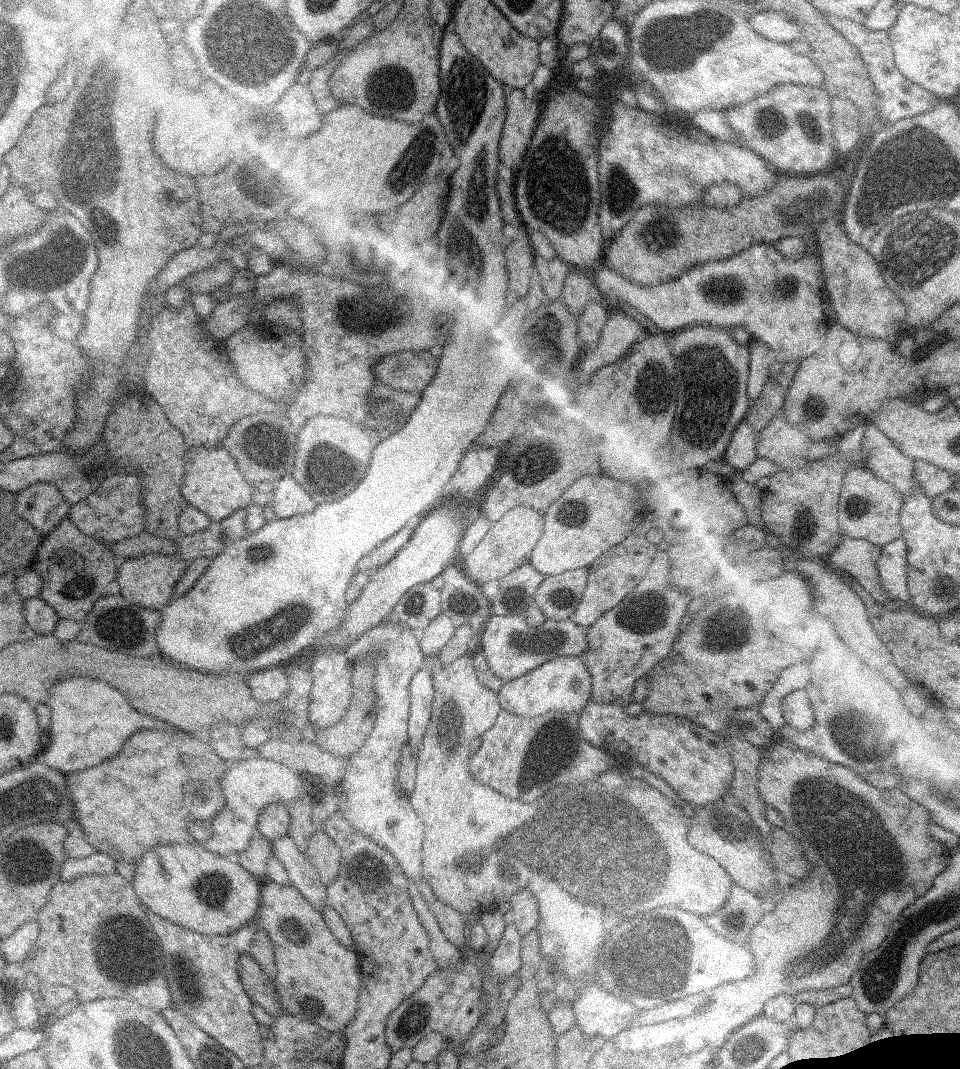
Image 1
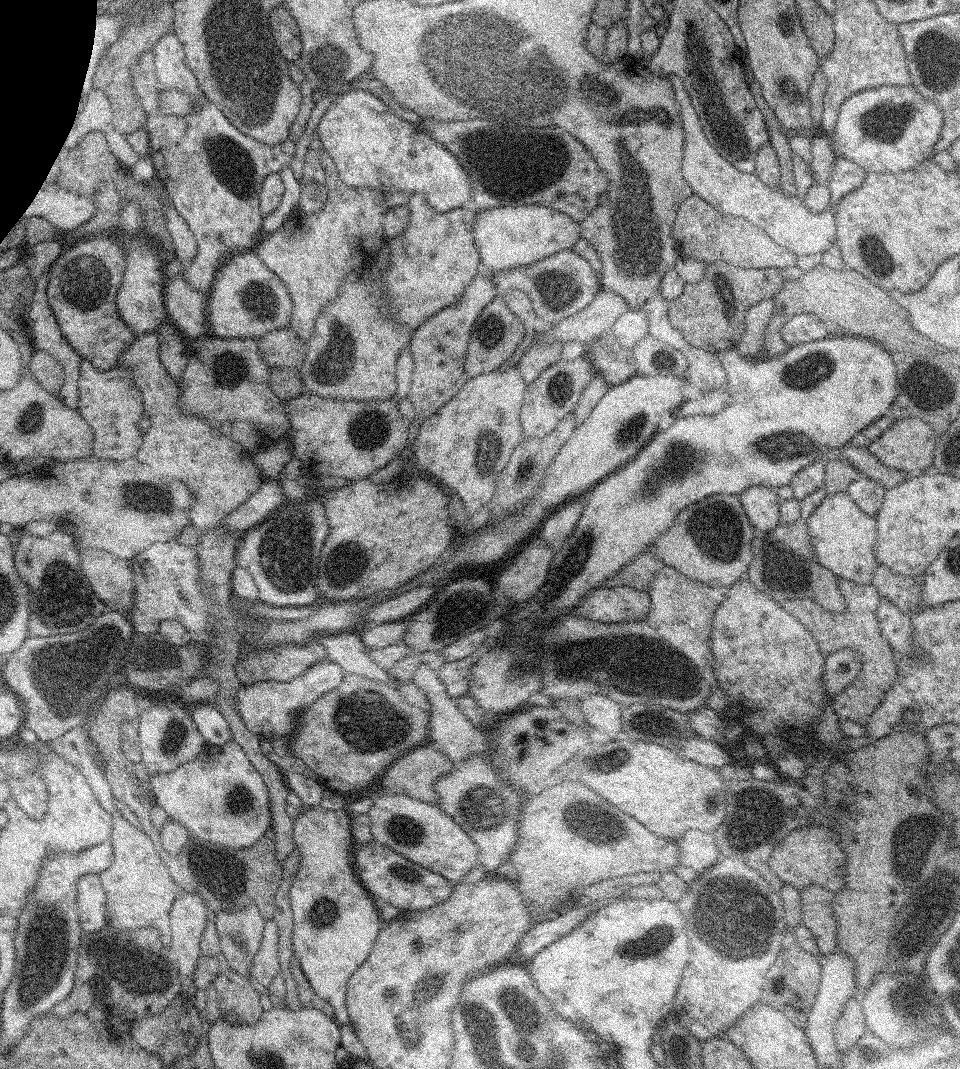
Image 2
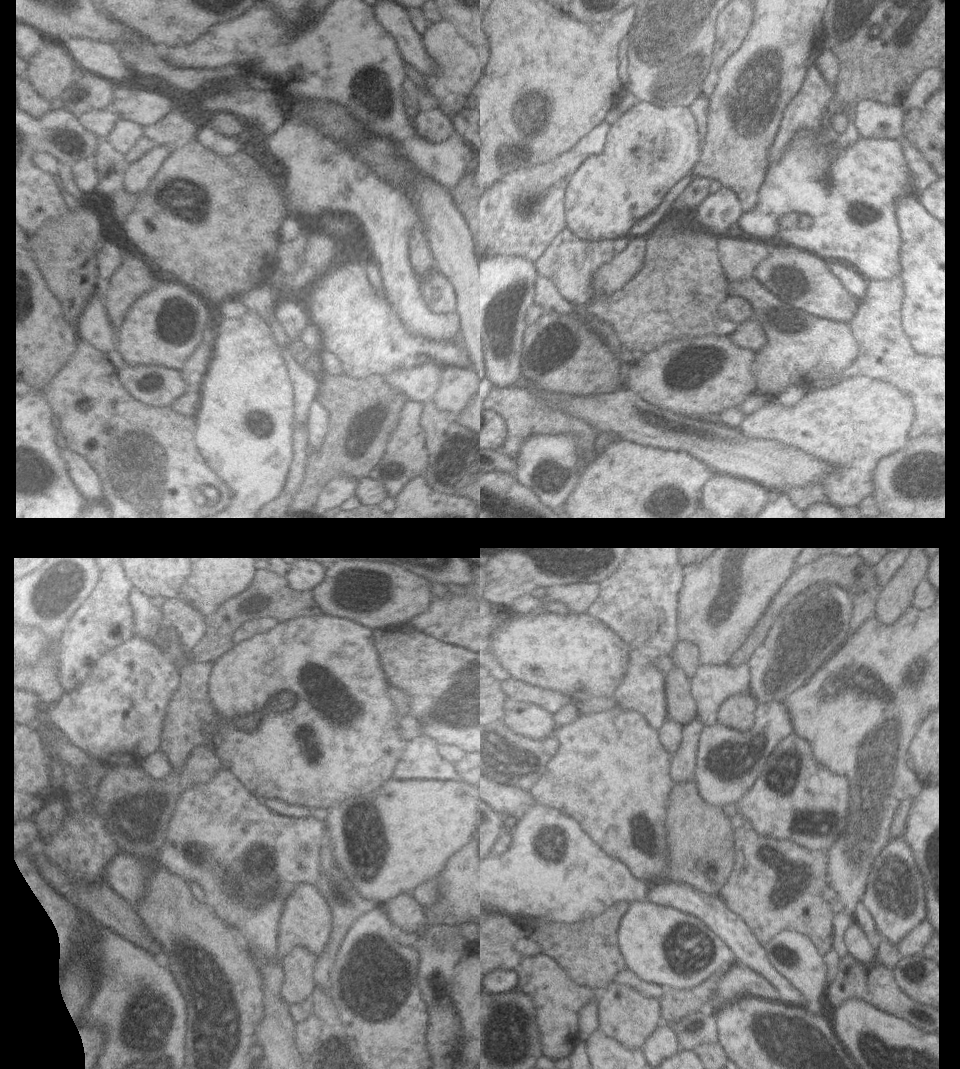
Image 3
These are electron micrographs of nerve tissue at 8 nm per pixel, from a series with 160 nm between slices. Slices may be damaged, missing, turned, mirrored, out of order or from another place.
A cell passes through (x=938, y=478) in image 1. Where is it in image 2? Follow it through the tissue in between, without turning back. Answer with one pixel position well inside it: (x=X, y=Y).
(x=46, y=335)

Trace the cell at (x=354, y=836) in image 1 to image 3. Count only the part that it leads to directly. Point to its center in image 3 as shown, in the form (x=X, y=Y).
(x=814, y=625)

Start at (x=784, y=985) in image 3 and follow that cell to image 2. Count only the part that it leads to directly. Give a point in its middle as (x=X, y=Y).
(x=801, y=329)

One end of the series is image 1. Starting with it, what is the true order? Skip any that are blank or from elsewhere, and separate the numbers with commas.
1, 2, 3

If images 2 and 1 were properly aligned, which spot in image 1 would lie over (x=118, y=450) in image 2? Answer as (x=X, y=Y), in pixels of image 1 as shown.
(x=870, y=441)

